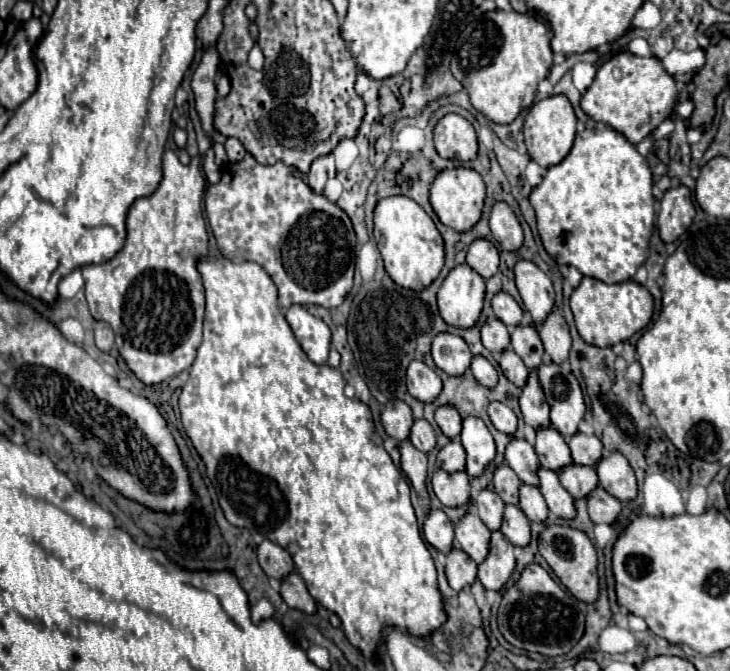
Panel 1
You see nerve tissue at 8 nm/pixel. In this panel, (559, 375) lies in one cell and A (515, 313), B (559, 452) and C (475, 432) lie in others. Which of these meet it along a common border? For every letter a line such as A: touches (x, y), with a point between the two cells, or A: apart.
A: apart
B: touches (558, 432)
C: apart

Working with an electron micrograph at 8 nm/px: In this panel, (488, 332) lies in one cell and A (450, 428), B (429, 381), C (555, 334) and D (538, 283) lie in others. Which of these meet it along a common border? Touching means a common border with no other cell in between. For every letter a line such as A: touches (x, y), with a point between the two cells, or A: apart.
A: apart
B: apart
C: apart
D: apart

